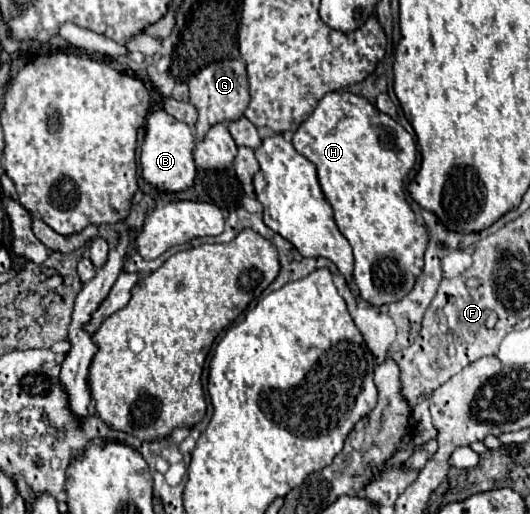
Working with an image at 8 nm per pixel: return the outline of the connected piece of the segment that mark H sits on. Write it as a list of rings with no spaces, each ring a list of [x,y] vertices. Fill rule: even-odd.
[[[331,92],[315,108],[315,112],[293,134],[295,150],[317,168],[319,186],[333,206],[335,222],[349,240],[355,254],[353,280],[365,302],[383,306],[405,298],[423,270],[423,254],[429,242],[425,224],[417,224],[415,212],[405,198],[405,178],[417,162],[417,148],[411,134],[391,116],[379,112],[365,98],[351,92]]]

